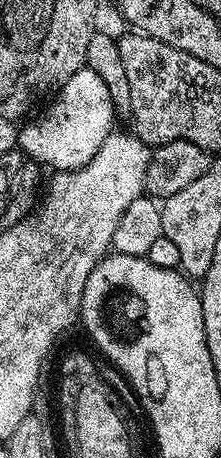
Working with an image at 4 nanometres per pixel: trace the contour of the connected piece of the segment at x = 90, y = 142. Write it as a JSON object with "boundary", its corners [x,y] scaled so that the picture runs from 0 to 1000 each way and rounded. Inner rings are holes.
{"boundary":[[[362,146],[217,227],[190,260],[118,266],[86,286],[86,321],[136,349],[222,369],[344,369],[376,362],[457,323],[457,312],[516,284],[520,236],[466,168],[407,146]]]}

